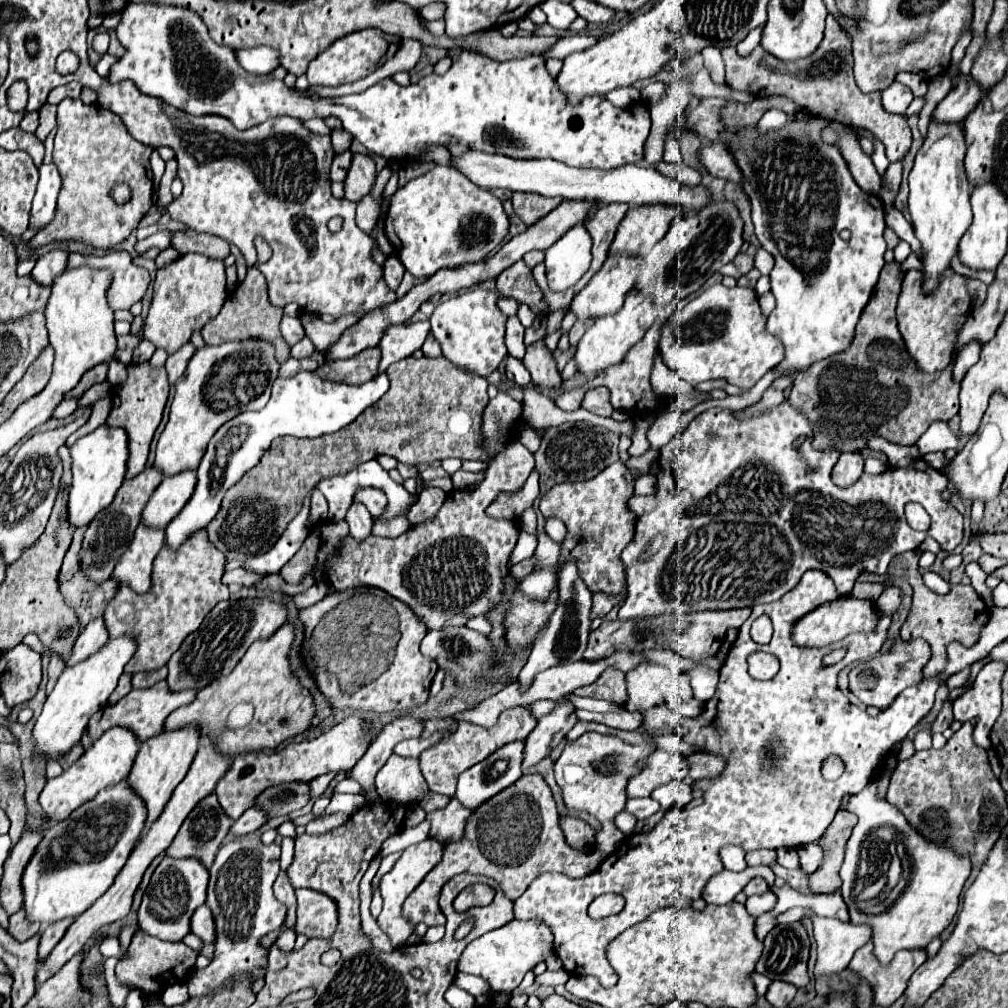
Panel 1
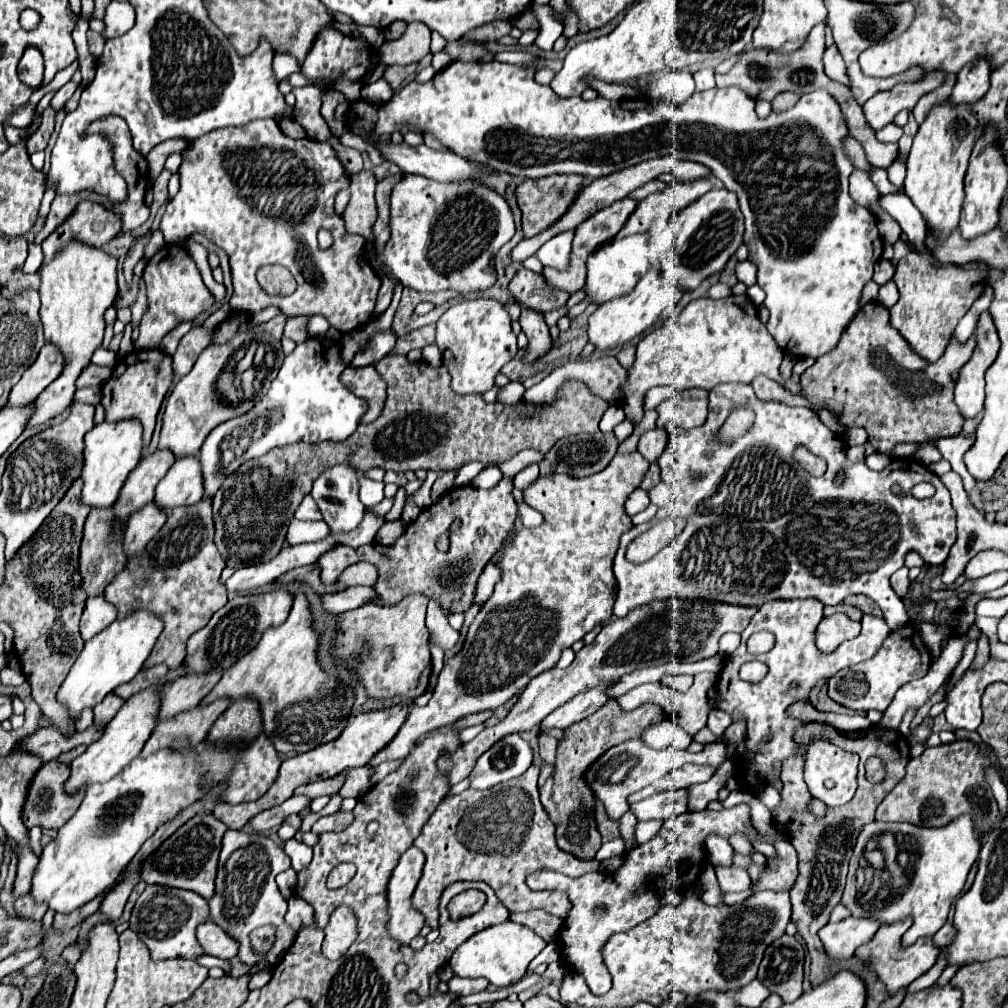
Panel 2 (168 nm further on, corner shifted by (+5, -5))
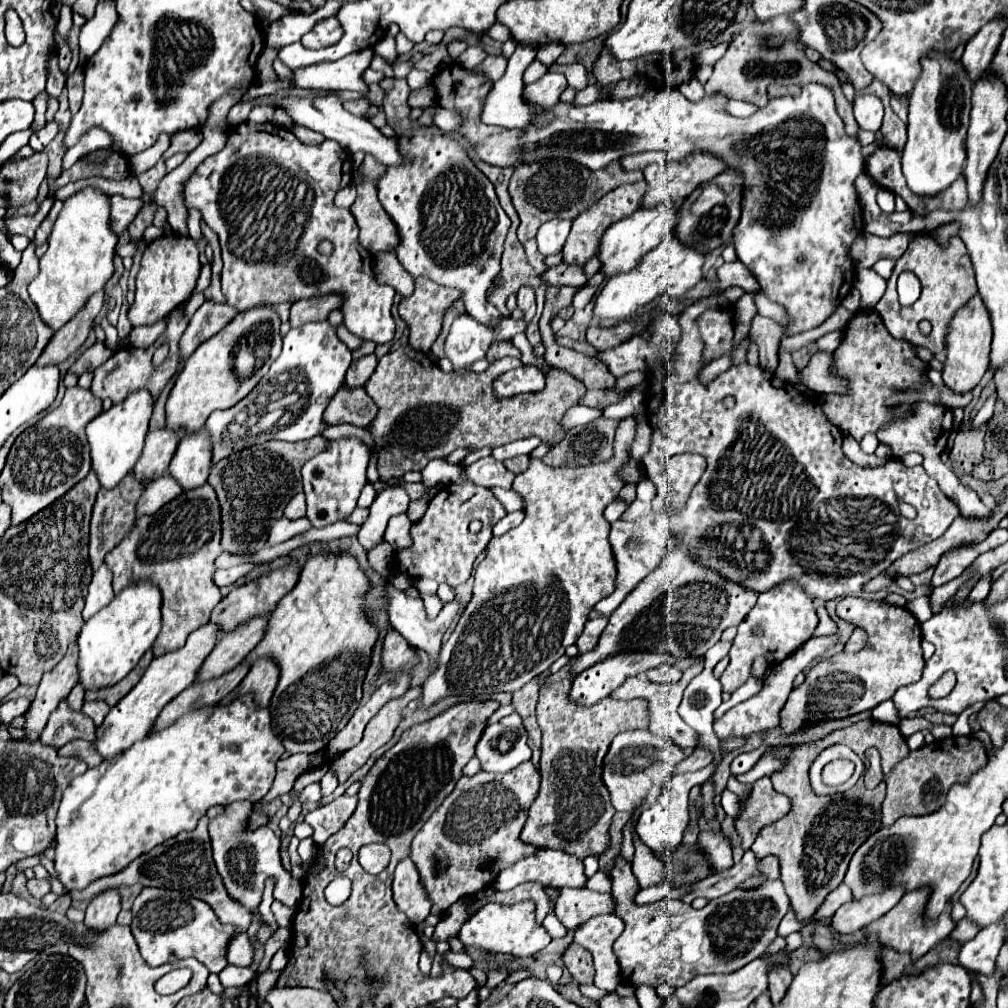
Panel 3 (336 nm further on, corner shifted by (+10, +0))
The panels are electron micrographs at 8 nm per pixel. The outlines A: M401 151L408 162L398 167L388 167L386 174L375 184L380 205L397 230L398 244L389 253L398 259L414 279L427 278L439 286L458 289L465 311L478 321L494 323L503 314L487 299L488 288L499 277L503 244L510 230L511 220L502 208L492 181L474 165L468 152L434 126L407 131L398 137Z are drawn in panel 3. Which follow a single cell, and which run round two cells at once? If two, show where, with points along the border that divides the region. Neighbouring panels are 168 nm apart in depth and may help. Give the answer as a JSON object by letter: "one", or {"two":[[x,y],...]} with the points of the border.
{"A":"one"}

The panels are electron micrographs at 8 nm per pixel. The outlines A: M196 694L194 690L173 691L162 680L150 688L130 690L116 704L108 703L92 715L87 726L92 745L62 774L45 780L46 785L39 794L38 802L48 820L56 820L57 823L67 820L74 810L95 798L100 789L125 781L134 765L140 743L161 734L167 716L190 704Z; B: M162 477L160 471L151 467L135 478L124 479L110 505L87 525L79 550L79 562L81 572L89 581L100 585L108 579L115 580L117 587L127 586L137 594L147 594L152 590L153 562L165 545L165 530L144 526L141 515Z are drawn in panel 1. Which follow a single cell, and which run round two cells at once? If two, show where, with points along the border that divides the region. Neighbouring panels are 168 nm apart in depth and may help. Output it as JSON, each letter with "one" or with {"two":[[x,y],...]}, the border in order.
{"A":{"two":[[93,743],[107,729],[114,726],[126,727],[139,743]]},"B":{"two":[[141,523],[135,528],[129,544],[115,564],[110,574],[111,578]]}}

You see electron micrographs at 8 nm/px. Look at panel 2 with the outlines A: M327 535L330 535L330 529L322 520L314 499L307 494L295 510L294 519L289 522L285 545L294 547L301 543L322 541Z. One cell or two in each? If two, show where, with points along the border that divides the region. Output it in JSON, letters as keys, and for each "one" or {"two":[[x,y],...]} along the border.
{"A":{"two":[[294,518],[308,520],[321,520]]}}

